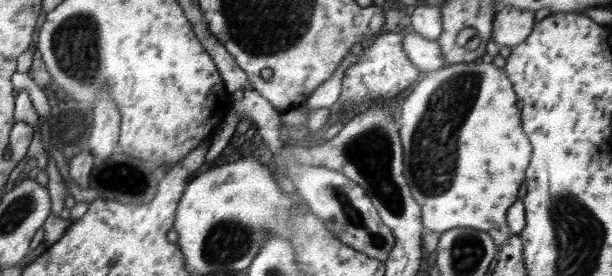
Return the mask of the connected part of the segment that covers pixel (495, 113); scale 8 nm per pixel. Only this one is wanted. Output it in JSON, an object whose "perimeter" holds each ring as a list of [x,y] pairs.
{"perimeter":[[[481,61],[466,62],[441,67],[433,71],[415,84],[413,91],[403,102],[401,106],[401,117],[399,117],[399,138],[403,144],[403,179],[411,192],[411,197],[417,202],[420,209],[420,222],[425,229],[440,235],[451,228],[475,228],[479,232],[484,232],[490,237],[496,249],[503,247],[512,236],[511,229],[506,220],[507,210],[517,201],[517,196],[521,183],[526,176],[526,168],[531,160],[532,146],[522,129],[521,110],[517,108],[517,95],[513,90],[512,82],[507,78],[507,72],[503,68],[497,68],[493,63]]]}

